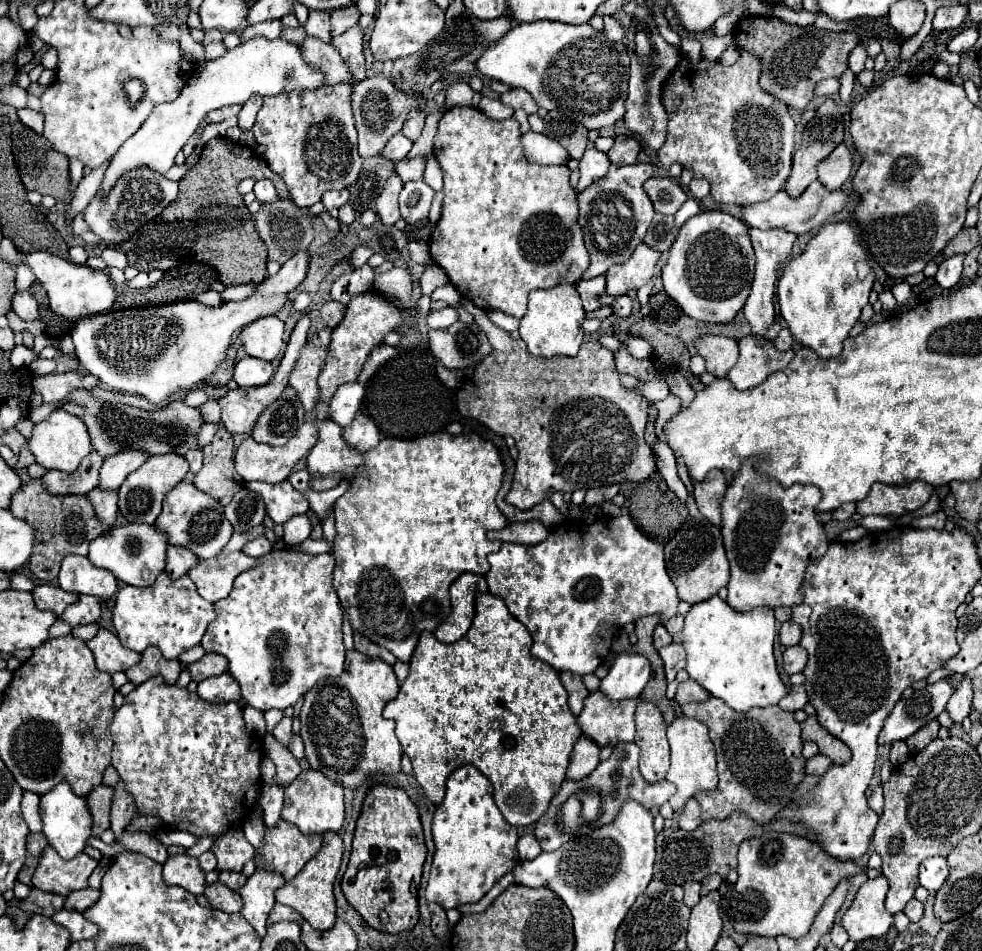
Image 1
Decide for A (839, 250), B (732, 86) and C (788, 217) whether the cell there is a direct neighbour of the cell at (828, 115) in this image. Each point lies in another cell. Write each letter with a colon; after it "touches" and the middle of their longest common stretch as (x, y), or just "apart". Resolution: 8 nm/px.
A: apart
B: touches (791, 164)
C: touches (801, 193)

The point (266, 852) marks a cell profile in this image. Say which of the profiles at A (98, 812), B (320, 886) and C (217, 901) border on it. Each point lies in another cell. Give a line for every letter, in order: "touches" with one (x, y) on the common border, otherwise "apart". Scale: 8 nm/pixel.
A: apart
B: touches (307, 861)
C: apart

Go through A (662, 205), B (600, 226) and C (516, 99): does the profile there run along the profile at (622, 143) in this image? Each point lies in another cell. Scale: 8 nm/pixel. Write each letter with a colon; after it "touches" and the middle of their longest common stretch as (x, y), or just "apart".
A: apart
B: touches (624, 165)
C: apart

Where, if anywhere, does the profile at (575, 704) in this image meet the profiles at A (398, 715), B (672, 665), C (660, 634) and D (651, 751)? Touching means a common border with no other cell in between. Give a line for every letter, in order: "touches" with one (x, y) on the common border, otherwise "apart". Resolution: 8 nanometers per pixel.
A: touches (567, 695)
B: apart
C: apart
D: apart

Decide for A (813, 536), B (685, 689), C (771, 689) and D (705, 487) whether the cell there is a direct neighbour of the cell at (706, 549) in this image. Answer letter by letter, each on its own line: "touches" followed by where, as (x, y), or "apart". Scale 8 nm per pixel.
A: touches (726, 556)
B: apart
C: touches (704, 600)
D: touches (713, 524)

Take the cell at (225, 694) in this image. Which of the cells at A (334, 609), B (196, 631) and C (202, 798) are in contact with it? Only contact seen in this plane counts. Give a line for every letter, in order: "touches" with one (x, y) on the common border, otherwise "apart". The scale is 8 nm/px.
A: touches (236, 681)
B: apart
C: touches (214, 702)

